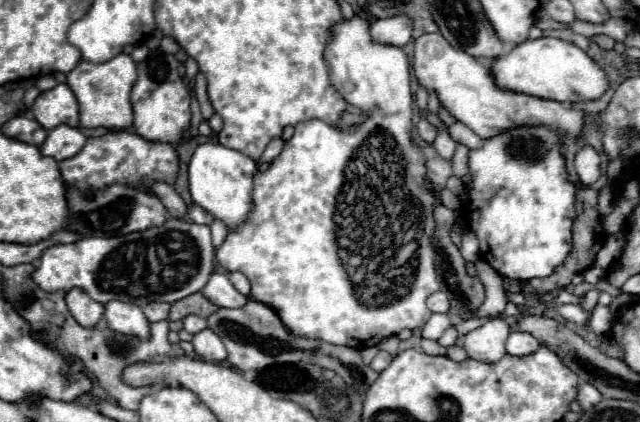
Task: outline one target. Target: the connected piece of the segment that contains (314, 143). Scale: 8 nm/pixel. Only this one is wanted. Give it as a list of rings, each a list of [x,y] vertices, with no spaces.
[[[352,16],[350,20],[342,20],[332,26],[324,58],[326,58],[326,64],[330,70],[332,86],[338,88],[338,92],[342,94],[342,98],[348,104],[352,104],[364,112],[372,110],[372,116],[368,116],[358,126],[358,130],[352,134],[340,132],[332,126],[326,126],[322,120],[308,120],[308,122],[296,124],[296,132],[284,144],[284,150],[280,152],[280,156],[268,166],[266,172],[258,172],[254,176],[254,190],[252,190],[254,206],[252,206],[250,214],[246,216],[246,220],[236,230],[228,232],[224,244],[216,250],[216,260],[224,270],[230,270],[230,272],[238,270],[238,272],[246,274],[252,284],[250,298],[272,306],[278,312],[278,316],[282,318],[284,326],[292,334],[324,340],[324,342],[330,342],[336,346],[350,346],[350,348],[362,350],[362,348],[380,344],[384,338],[390,338],[404,328],[408,328],[408,330],[420,328],[430,318],[430,310],[426,310],[426,298],[440,288],[436,270],[434,270],[434,248],[430,246],[430,236],[434,232],[432,208],[436,204],[436,196],[426,188],[426,182],[424,182],[424,176],[426,176],[424,154],[414,146],[414,142],[410,138],[412,90],[410,90],[410,62],[408,62],[408,56],[404,54],[404,50],[398,46],[386,46],[380,42],[374,42],[374,38],[370,38],[370,22],[366,18]]]

